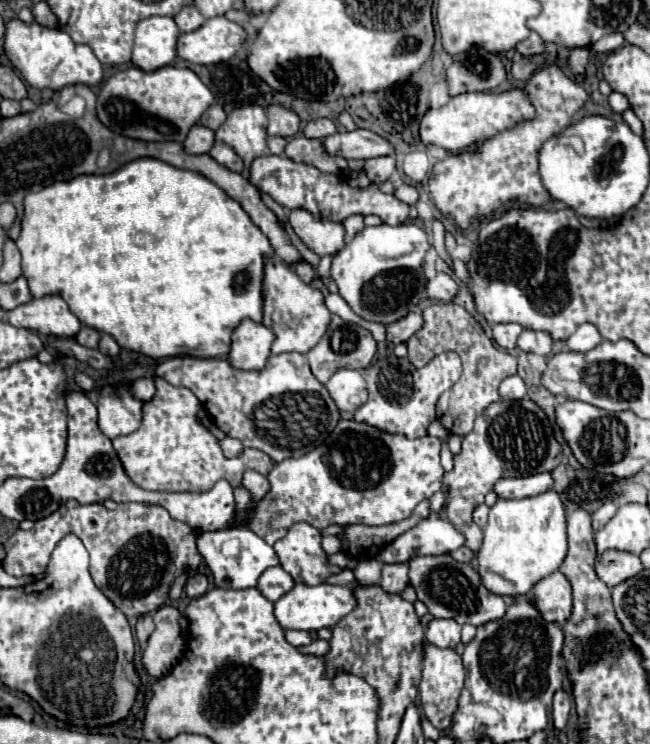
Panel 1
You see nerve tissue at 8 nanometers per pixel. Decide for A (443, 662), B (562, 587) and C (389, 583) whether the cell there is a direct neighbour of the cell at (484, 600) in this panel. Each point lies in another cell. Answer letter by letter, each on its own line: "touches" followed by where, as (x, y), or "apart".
A: apart
B: apart
C: touches (408, 573)

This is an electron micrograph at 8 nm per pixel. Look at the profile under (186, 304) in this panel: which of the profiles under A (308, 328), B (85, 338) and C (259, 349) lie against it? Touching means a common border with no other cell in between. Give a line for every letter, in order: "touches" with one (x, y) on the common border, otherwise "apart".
A: touches (262, 286)
B: touches (92, 328)
C: touches (235, 328)

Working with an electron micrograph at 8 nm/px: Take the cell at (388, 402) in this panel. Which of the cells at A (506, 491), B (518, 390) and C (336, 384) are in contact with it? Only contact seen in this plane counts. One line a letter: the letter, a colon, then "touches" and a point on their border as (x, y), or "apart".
A: apart
B: apart
C: touches (366, 391)

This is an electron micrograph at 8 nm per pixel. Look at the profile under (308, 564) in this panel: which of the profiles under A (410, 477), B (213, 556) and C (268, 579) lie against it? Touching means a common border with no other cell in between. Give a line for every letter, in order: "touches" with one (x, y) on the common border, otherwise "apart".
A: touches (293, 524)
B: touches (277, 554)
C: touches (287, 572)

